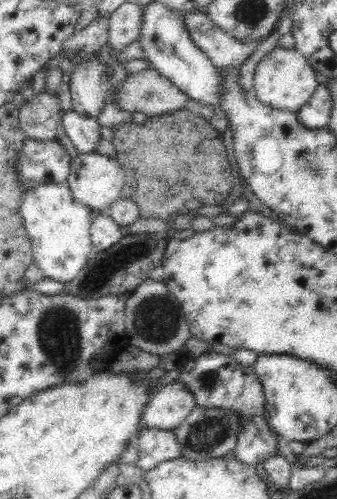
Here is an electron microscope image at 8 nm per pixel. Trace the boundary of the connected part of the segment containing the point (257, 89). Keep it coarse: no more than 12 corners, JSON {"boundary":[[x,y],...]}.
{"boundary":[[275,47],[255,66],[263,105],[295,113],[320,80],[299,51]]}

